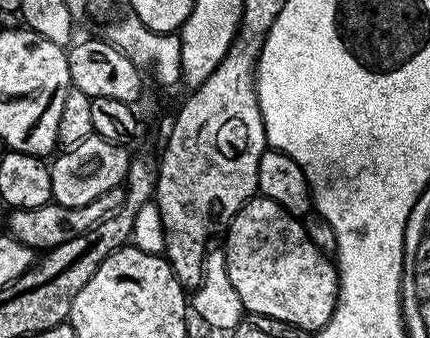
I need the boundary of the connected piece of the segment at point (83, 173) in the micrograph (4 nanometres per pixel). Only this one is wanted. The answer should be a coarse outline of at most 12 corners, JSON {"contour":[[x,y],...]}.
{"contour":[[98,136],[64,149],[51,197],[84,206],[127,177],[129,154]]}

